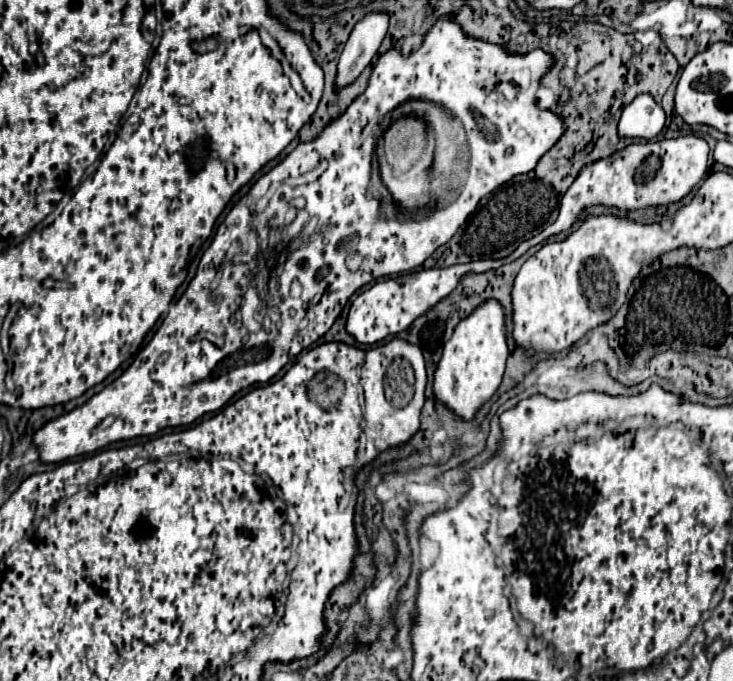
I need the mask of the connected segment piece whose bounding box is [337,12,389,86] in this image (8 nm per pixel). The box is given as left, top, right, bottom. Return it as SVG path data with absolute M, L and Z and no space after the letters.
M367 12L353 28L337 70L337 86L351 84L361 70L371 62L377 54L385 34L389 28L389 14L387 12Z

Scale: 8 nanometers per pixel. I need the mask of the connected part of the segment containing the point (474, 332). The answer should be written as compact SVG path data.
M489 298L489 302L483 302L481 306L477 306L477 310L473 310L473 314L467 314L457 324L451 340L445 344L443 356L439 360L435 380L433 380L433 390L435 390L437 400L443 402L447 408L451 408L455 414L459 414L463 420L471 420L473 414L477 412L477 408L481 404L485 404L495 394L495 390L499 388L503 372L505 372L507 356L509 356L509 348L507 348L505 312L503 312L501 302L497 302L495 298Z

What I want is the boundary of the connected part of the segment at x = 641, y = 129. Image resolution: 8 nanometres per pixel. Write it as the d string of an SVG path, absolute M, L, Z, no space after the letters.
M639 94L621 114L619 136L651 140L661 134L665 126L665 110L651 94Z

